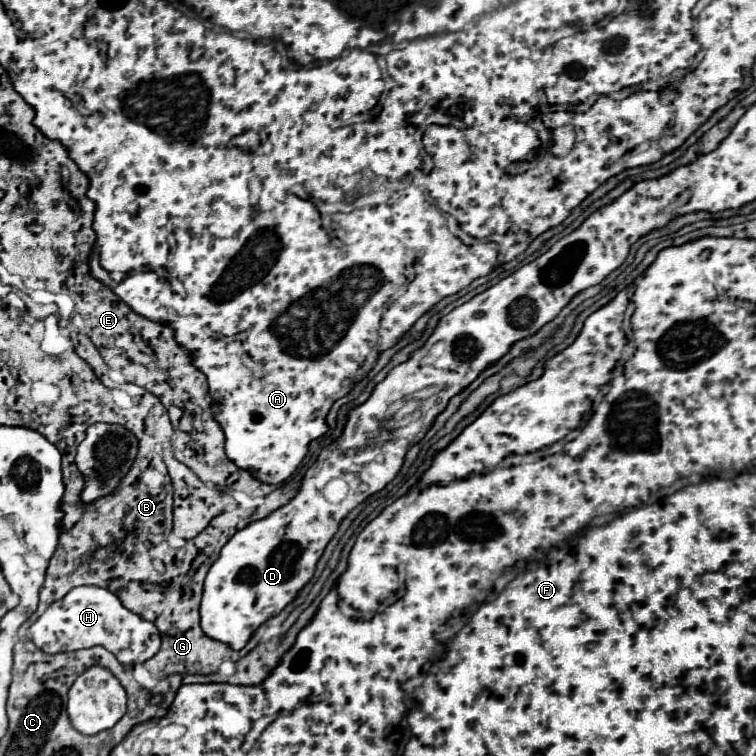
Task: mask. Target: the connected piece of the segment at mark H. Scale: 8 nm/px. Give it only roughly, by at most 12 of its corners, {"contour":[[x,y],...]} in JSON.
{"contour":[[75,587],[31,624],[57,654],[111,648],[129,668],[161,636],[113,592]]}

